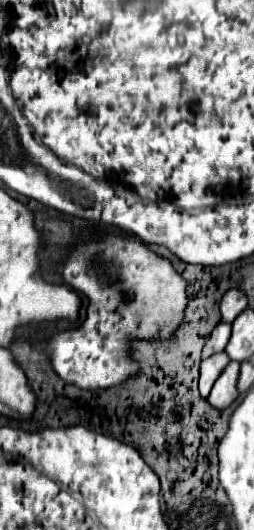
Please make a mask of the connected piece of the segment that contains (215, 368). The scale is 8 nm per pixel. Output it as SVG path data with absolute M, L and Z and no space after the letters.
M220 352L220 354L214 354L206 360L202 360L202 364L200 364L200 394L202 394L202 398L208 398L210 388L214 386L218 374L222 374L222 370L228 364L230 364L230 358L226 352Z

